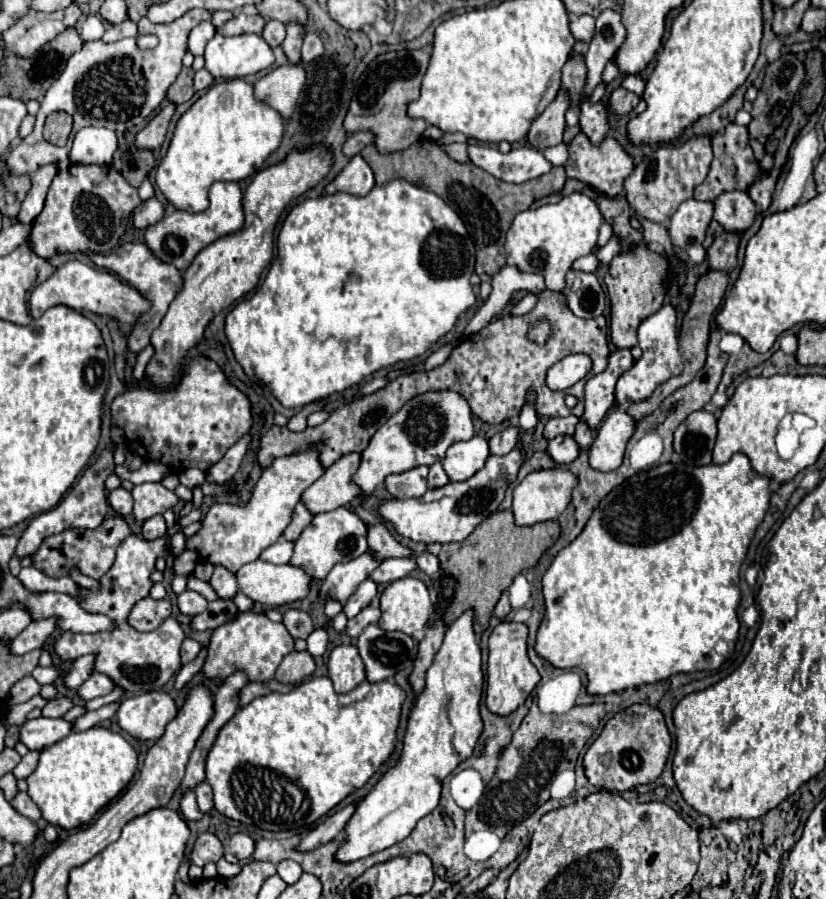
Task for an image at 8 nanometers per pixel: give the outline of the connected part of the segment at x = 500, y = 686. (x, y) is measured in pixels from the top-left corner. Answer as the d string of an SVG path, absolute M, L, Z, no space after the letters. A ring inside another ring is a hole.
M501 622L489 636L489 660L487 660L487 692L485 704L489 712L507 716L515 712L531 694L539 682L539 672L527 656L527 626L517 622Z

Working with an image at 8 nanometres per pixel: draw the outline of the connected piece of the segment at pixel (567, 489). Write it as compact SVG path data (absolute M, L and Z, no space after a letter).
M553 468L553 470L539 470L531 472L515 490L513 490L513 516L517 526L533 526L545 520L557 520L559 514L567 508L571 500L571 488L575 488L575 476L571 472Z

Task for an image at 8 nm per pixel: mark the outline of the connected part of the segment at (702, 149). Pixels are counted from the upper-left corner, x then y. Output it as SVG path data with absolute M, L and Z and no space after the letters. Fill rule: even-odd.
M707 136L689 140L683 146L657 146L653 154L643 158L643 162L635 166L633 174L625 180L625 194L631 210L641 218L665 224L681 202L693 198L693 190L705 180L709 164L711 140Z

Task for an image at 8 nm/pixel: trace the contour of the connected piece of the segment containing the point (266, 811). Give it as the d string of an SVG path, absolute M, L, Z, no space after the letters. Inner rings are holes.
M327 676L309 678L309 680L301 682L295 690L291 690L287 694L269 692L267 696L259 696L259 698L251 700L247 706L237 710L239 716L235 712L235 716L219 730L217 740L215 740L213 748L209 750L209 754L205 758L205 776L207 776L207 782L213 788L213 798L215 798L217 812L227 816L227 818L231 818L231 820L237 820L237 822L243 822L243 824L253 824L253 826L259 826L263 830L279 832L279 830L305 830L305 828L309 828L317 818L327 814L331 808L335 808L345 796L349 796L353 790L365 786L367 780L385 764L385 760L389 758L389 754L395 748L395 732L397 732L397 726L399 726L403 700L405 700L405 692L397 684L387 682L387 680L377 682L377 684L371 684L371 682L365 680L355 690L351 690L347 694L337 694ZM269 770L273 770L273 772L277 772L281 776L269 776Z

